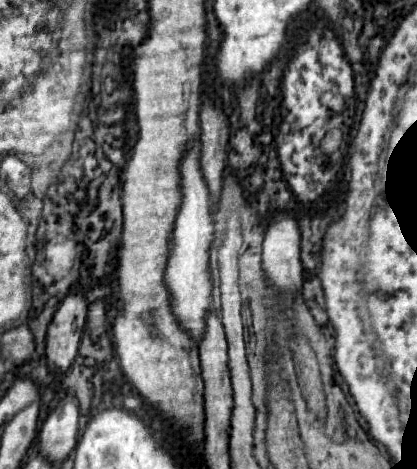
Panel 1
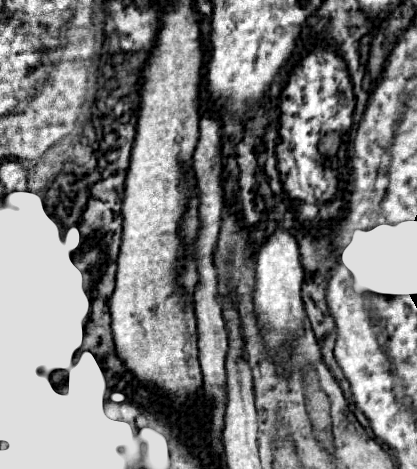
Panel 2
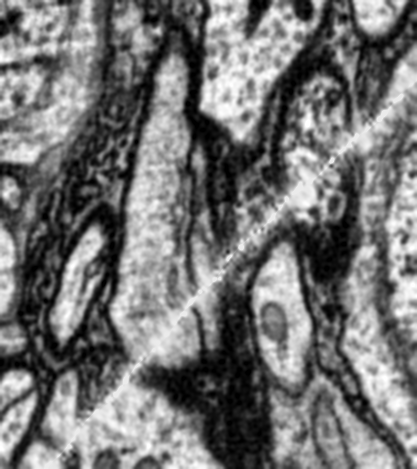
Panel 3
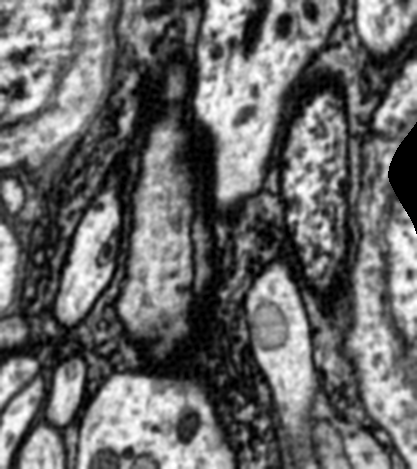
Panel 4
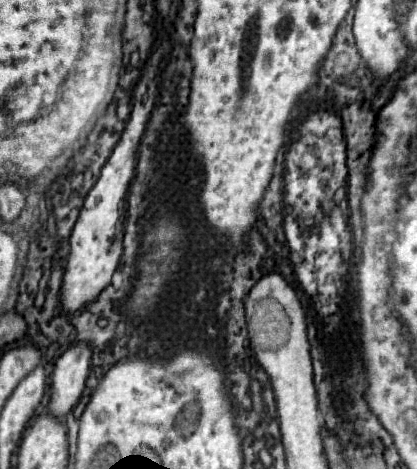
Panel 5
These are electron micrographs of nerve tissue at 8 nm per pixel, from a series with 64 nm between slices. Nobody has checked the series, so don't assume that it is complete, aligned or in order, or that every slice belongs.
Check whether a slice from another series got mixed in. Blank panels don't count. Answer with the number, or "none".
none

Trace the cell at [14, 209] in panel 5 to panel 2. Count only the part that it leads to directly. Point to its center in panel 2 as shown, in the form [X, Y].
[12, 175]

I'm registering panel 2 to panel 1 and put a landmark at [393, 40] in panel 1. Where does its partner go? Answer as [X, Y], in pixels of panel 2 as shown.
[393, 40]

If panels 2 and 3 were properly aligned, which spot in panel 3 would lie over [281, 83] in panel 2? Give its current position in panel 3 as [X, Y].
[277, 87]

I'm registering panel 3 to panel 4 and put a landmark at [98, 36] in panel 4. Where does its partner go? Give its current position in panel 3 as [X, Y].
[94, 40]

